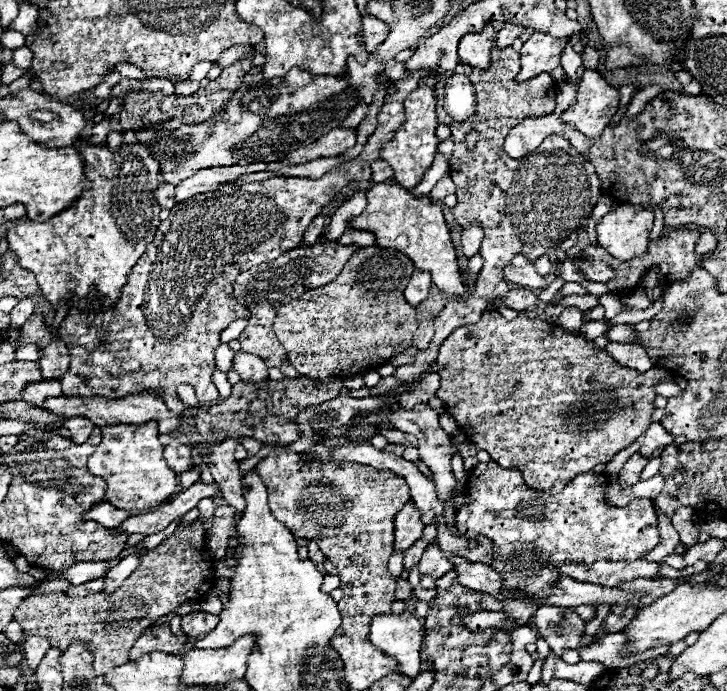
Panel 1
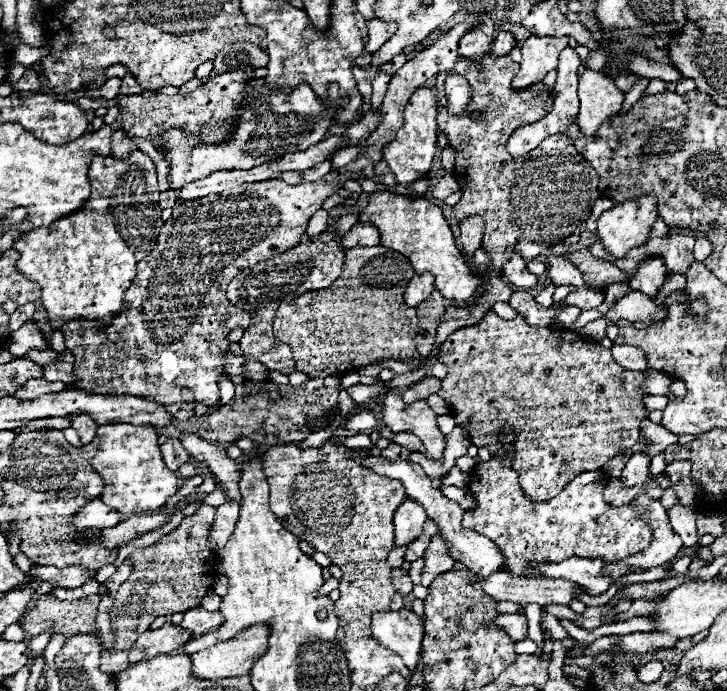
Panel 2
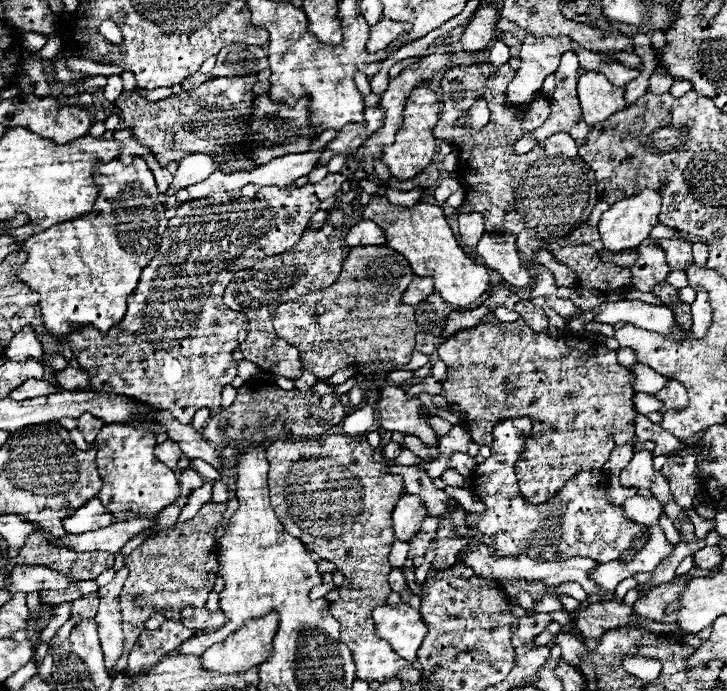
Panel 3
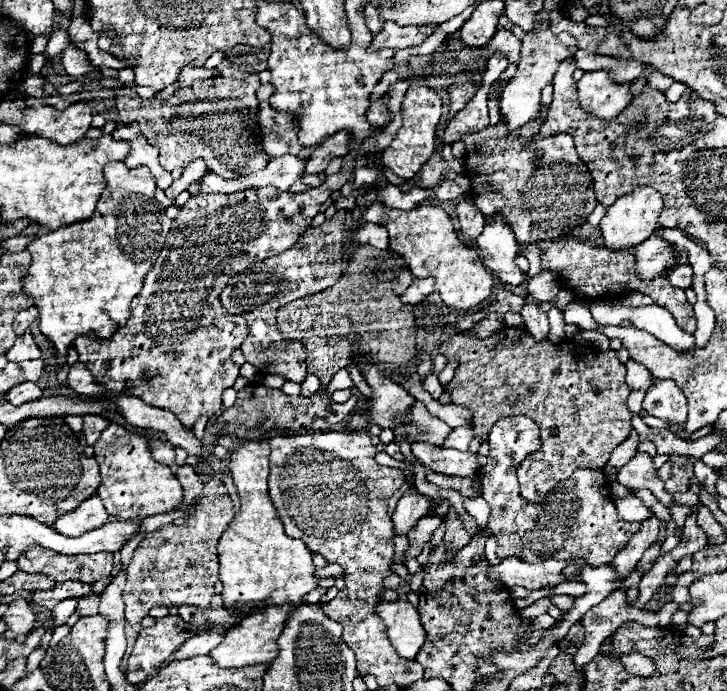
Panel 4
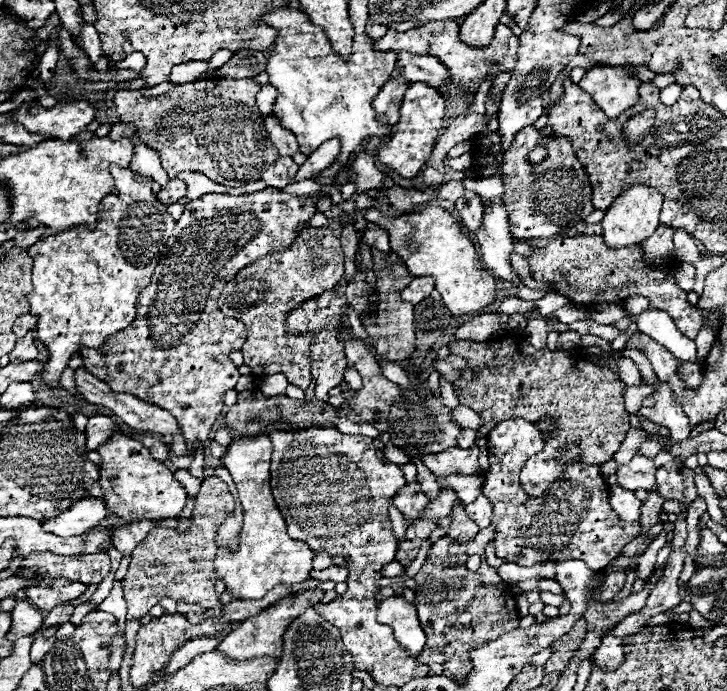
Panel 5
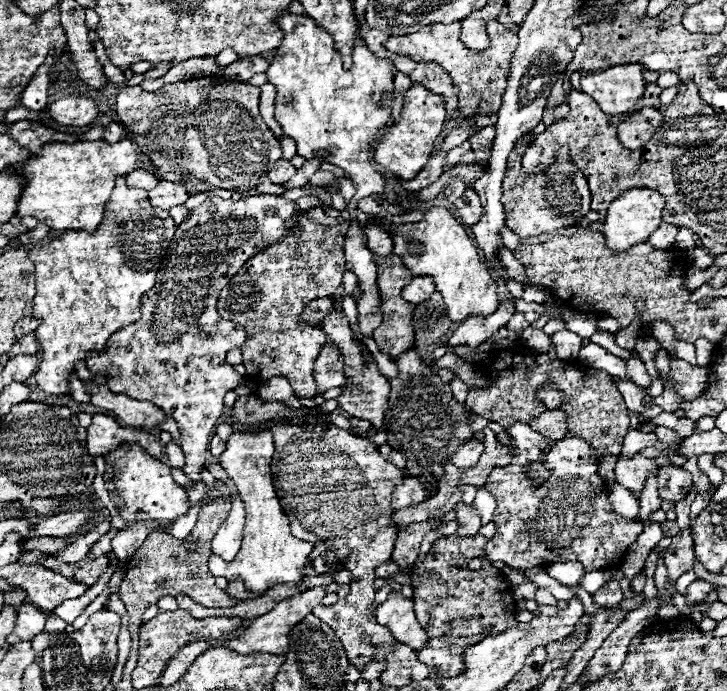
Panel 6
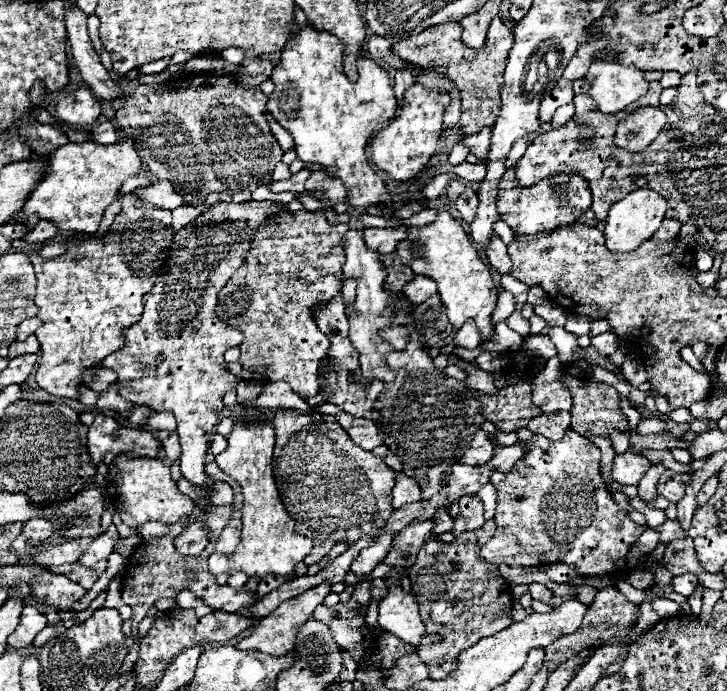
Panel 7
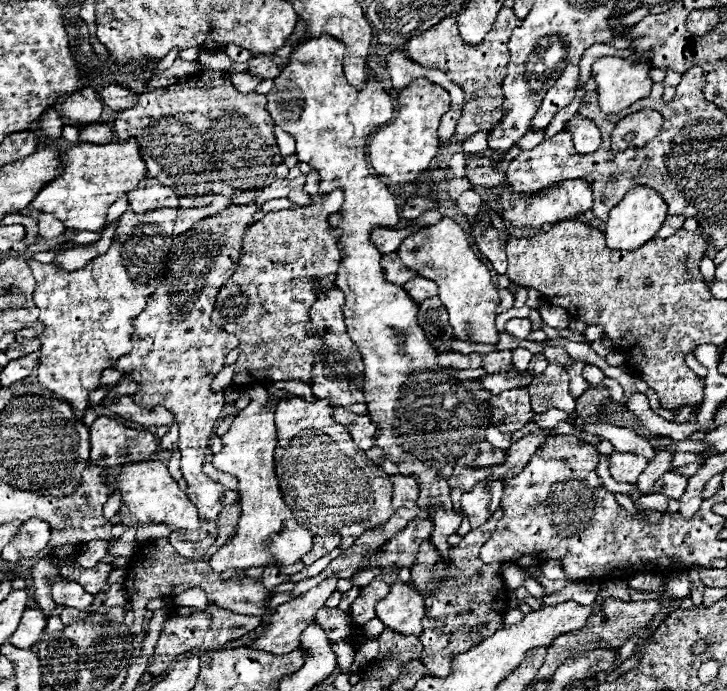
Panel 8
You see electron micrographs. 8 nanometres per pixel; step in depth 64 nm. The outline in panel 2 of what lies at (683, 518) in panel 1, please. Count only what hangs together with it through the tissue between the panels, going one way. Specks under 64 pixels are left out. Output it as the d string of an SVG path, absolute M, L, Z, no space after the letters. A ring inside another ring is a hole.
M674 506L672 510L668 510L668 518L670 518L670 526L682 538L684 546L692 546L692 544L698 542L698 534L696 534L696 510L694 508Z

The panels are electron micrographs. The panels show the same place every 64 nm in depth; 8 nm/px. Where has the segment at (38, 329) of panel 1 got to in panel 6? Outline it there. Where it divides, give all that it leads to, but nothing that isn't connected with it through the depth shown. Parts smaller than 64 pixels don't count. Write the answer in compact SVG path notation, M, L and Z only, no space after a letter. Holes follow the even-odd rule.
M28 334L26 338L18 340L8 354L10 354L10 356L16 356L16 354L36 354L36 352L38 352L36 338L34 338L34 334Z

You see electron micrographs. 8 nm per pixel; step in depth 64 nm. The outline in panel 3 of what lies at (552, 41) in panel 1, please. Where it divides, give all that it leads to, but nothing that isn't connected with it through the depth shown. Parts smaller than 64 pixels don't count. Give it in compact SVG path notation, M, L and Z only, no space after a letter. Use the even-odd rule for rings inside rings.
M527 35L522 42L522 52L520 52L520 68L516 70L516 76L514 80L508 84L508 90L506 90L506 100L510 106L514 106L516 110L526 110L528 108L528 102L532 102L532 98L536 98L540 94L540 88L542 88L542 82L556 72L558 68L558 62L562 58L562 54L566 54L568 50L572 50L572 38L566 35L560 35L559 37L542 37L537 38L532 35Z

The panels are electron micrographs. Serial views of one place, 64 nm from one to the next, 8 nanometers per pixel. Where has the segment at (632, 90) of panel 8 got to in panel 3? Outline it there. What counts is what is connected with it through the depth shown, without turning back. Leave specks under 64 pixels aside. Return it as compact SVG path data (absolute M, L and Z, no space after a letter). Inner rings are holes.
M584 72L578 78L578 98L588 126L604 122L626 108L624 86L614 86L600 72Z

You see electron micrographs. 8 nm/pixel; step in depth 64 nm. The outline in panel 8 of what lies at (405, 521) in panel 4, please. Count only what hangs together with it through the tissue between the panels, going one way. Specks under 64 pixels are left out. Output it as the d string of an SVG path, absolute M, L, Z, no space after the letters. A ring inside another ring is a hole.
M392 474L390 480L394 484L394 496L392 496L392 506L394 508L400 508L406 500L416 500L418 498L418 484L416 484L414 478L402 476L402 474Z

